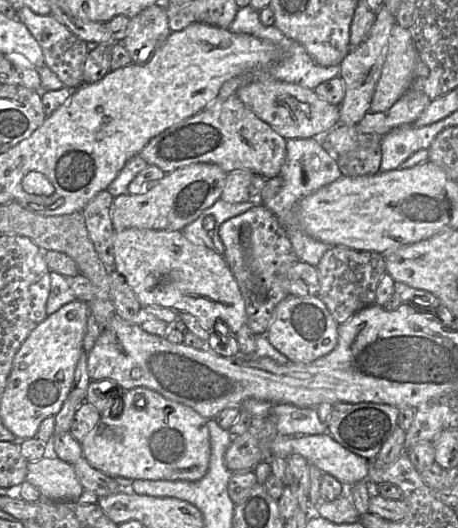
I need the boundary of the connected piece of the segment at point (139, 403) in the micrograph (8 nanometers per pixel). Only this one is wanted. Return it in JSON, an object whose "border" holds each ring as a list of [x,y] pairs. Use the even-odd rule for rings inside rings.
{"border":[[[146,387],[124,391],[123,410],[117,417],[100,414],[95,428],[80,442],[83,457],[89,464],[109,477],[124,477],[131,480],[200,480],[207,472],[211,444],[208,419],[191,407],[171,401]]]}

